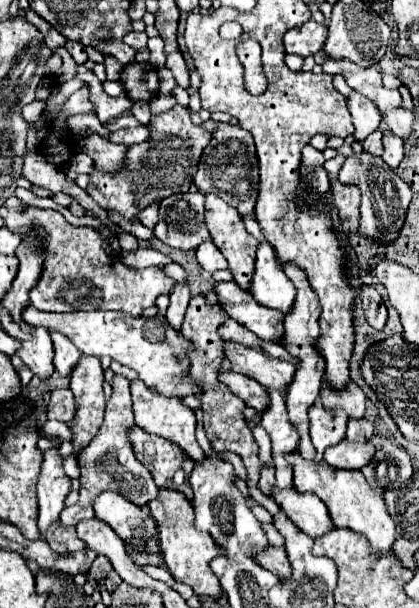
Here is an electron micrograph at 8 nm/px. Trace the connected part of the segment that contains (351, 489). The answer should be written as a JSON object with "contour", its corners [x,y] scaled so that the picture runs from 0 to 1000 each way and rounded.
{"contour":[[[690,743],[685,760],[699,766],[699,796],[709,809],[747,809],[757,813],[776,832],[785,836],[790,855],[804,868],[833,868],[842,875],[857,875],[866,882],[876,882],[881,895],[900,905],[909,905],[914,911],[933,908],[933,898],[947,885],[947,868],[938,852],[928,849],[914,816],[909,809],[895,809],[871,783],[862,780],[862,773],[800,773],[790,770],[780,760],[766,763],[747,763],[747,757],[728,757],[714,750],[714,743]]]}

